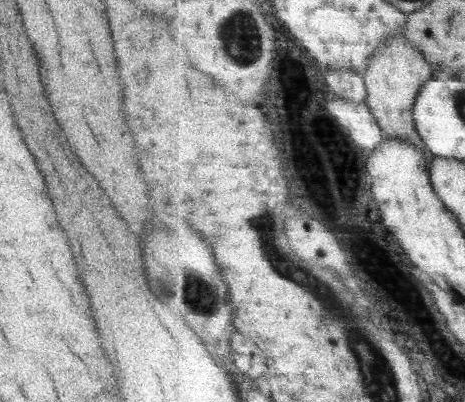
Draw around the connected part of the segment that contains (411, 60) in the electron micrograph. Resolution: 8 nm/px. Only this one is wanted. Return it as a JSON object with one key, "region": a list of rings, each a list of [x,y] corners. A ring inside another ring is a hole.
{"region":[[[403,33],[394,34],[382,43],[380,47],[377,47],[377,50],[372,52],[372,55],[369,57],[367,71],[362,76],[365,79],[367,87],[367,98],[365,101],[367,101],[371,112],[379,122],[380,128],[385,131],[386,136],[388,138],[406,140],[414,144],[417,148],[422,148],[426,152],[431,165],[431,161],[435,158],[435,155],[426,148],[426,143],[424,143],[416,128],[414,117],[414,106],[416,105],[422,86],[435,76],[433,65],[425,58],[425,53],[419,50]]]}

